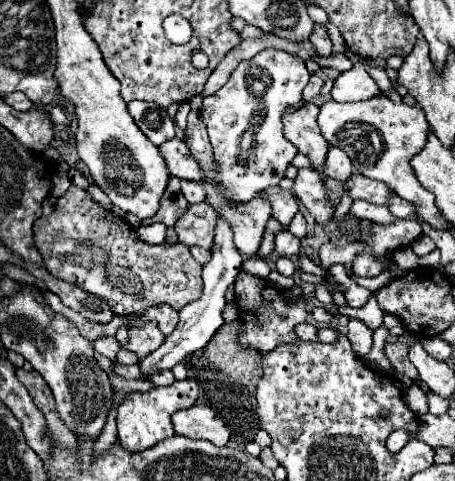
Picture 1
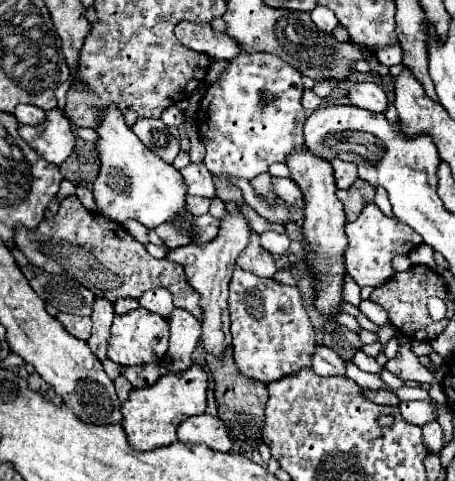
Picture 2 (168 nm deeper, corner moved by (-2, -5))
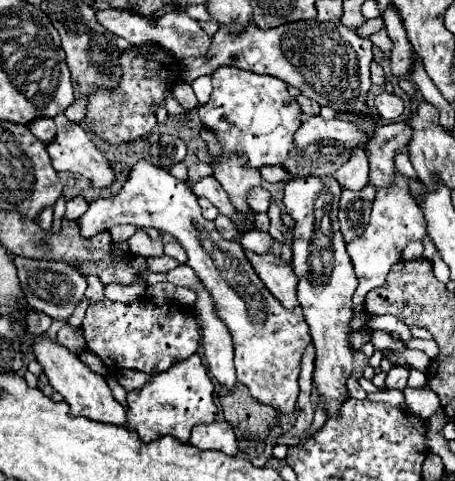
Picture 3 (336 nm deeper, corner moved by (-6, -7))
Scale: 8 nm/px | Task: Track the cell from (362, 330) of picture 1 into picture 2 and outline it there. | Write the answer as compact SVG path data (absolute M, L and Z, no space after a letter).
M356 351L356 355L354 355L354 363L362 369L362 371L370 371L370 373L380 373L382 371L382 367L376 363L376 359L374 357L370 357L370 355L366 355L364 351Z

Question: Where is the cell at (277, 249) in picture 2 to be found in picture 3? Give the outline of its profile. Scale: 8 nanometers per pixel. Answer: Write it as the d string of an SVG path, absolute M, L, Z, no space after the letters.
M254 229L254 231L248 231L248 233L244 233L240 239L238 239L238 243L246 249L246 251L254 251L254 253L268 253L270 251L270 247L272 247L272 237L270 237L270 233L264 233L264 231L258 231L258 229Z

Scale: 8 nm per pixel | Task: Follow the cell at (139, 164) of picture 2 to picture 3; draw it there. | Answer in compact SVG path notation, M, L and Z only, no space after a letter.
M146 159L132 169L130 179L116 197L90 203L88 211L78 219L80 235L84 239L120 223L132 223L138 229L154 227L178 239L188 253L186 265L190 265L196 275L200 275L204 287L208 287L208 293L216 303L216 315L220 315L232 335L238 381L246 385L250 395L260 403L274 407L282 415L292 415L298 399L300 359L304 347L312 341L302 309L282 307L254 273L240 243L226 241L216 231L214 221L202 217L198 197L188 185L174 179L168 171L150 165Z

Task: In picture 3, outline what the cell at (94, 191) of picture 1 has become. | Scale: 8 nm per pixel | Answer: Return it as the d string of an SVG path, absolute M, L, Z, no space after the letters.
M76 197L76 199L72 199L72 201L68 201L68 203L66 203L64 219L68 219L68 221L76 221L76 219L86 211L86 209L88 209L88 203L86 203L84 199Z

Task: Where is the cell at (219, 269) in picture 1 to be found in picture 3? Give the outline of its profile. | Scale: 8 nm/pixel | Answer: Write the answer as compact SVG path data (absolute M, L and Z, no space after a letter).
M220 67L212 75L212 97L198 109L204 125L212 127L224 153L244 153L248 167L282 165L292 151L292 137L300 127L300 105L288 95L288 85L272 75L258 75L236 67Z

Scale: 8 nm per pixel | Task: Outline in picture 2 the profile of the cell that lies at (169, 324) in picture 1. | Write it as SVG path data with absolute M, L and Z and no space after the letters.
M152 289L142 295L142 307L146 307L152 313L158 313L162 317L168 317L176 307L172 303L172 295L166 289Z

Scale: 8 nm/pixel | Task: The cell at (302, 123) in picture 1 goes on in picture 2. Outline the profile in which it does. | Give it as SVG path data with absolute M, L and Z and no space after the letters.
M306 147L296 149L288 155L286 165L290 167L290 177L300 185L306 201L304 209L304 241L308 243L306 255L308 265L312 265L312 273L318 275L318 295L316 295L316 309L322 313L336 315L338 303L342 301L342 281L346 275L342 253L348 245L348 237L344 233L346 217L344 209L336 197L336 185L334 185L334 173L330 161L324 161L316 157L314 153L308 153Z

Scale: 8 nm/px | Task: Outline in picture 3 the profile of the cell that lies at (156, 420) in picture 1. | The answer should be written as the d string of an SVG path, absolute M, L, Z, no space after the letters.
M190 355L172 363L164 373L152 375L152 379L140 389L128 393L128 429L136 431L144 443L172 435L178 441L188 441L188 435L194 425L212 423L216 419L216 405L212 399L214 383L208 377L208 369L202 363L200 355Z

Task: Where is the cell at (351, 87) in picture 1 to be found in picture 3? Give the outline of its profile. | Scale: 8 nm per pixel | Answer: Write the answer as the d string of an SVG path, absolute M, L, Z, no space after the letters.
M382 93L374 99L376 111L386 121L396 121L404 113L404 101L394 93Z

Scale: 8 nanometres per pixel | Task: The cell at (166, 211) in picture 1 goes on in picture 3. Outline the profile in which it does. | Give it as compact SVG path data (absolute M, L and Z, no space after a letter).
M164 235L162 237L162 243L164 243L164 253L168 255L168 257L174 257L174 259L178 259L180 263L186 263L186 251L180 247L180 243L176 241L176 239L172 239L172 235Z

